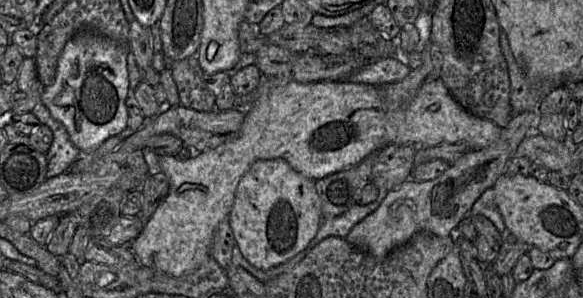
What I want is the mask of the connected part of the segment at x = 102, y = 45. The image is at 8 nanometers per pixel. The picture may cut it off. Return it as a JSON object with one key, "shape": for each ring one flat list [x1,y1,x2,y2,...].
{"shape":[[82,31,67,41,58,58,53,84,43,87,41,104,65,126,72,143,83,153,94,151,128,127,125,106,130,90,126,61,128,53,126,47,108,38]]}

